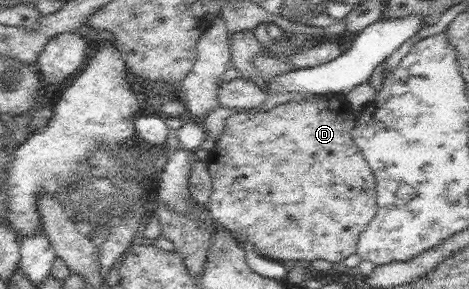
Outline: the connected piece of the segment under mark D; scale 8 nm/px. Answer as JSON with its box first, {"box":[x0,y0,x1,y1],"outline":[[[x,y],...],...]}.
{"box":[206,93,377,265],"outline":[[[328,93],[317,94],[307,101],[289,101],[274,107],[265,112],[259,110],[237,110],[225,123],[224,131],[219,140],[215,143],[213,150],[206,158],[208,171],[212,179],[213,193],[209,198],[208,210],[211,218],[225,227],[227,231],[234,234],[240,241],[248,240],[253,249],[267,259],[284,262],[292,265],[298,261],[313,262],[318,259],[329,261],[330,263],[341,263],[347,257],[357,252],[358,238],[371,224],[371,220],[377,214],[376,181],[369,163],[365,160],[363,153],[354,143],[352,130],[356,123],[355,114],[345,94]]]}

